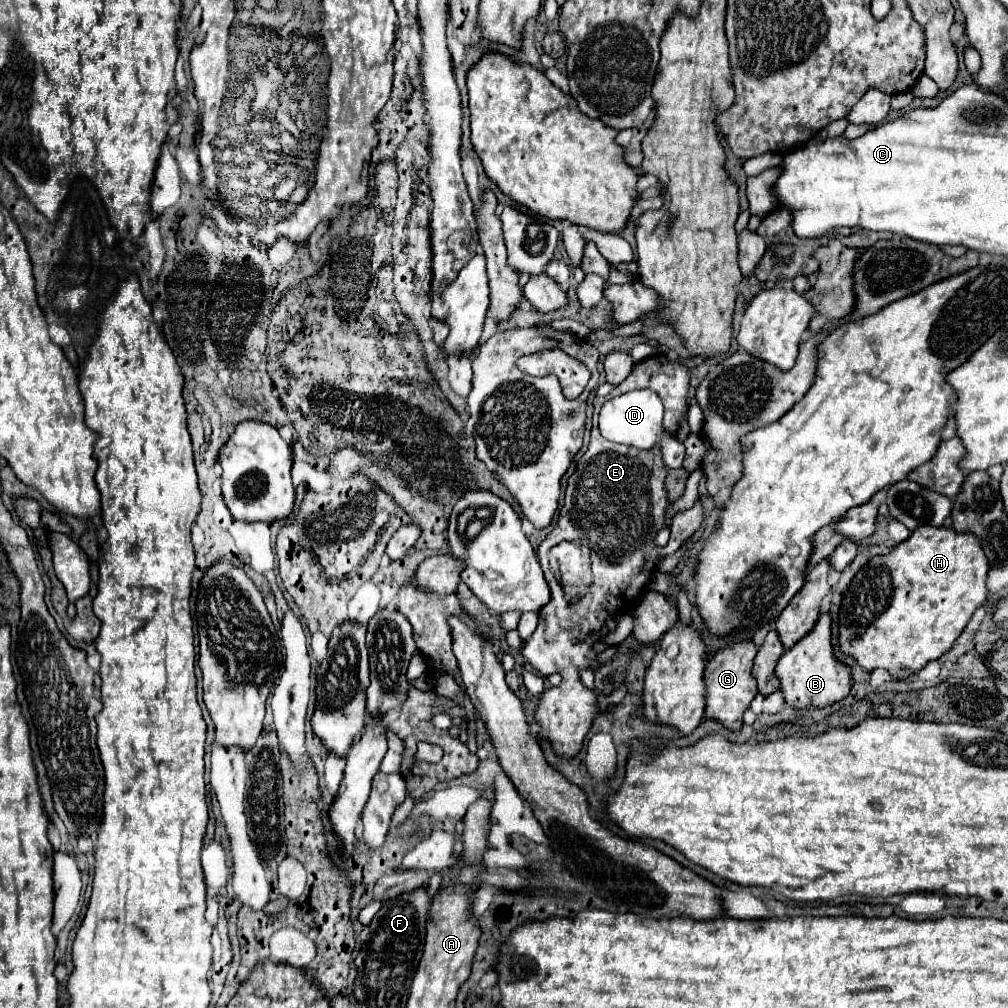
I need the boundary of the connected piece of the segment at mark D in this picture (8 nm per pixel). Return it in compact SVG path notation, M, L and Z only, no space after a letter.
M635 389L635 391L629 391L625 395L605 401L599 413L599 431L605 439L613 443L633 445L637 449L649 449L653 445L661 445L665 465L669 469L679 469L685 459L685 447L673 435L663 433L661 421L663 421L663 403L659 395L651 389Z

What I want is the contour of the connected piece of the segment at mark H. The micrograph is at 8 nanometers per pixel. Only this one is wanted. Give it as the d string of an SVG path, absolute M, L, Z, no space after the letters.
M921 525L917 531L913 531L913 533L909 535L909 539L905 539L905 541L899 543L899 545L895 545L889 555L873 557L873 559L855 575L855 579L851 581L849 591L845 593L843 603L841 603L841 611L839 611L839 645L841 645L841 649L843 649L845 653L853 655L853 657L857 659L857 663L859 663L865 671L873 671L873 669L883 667L883 669L887 669L895 679L905 677L905 675L909 675L909 673L915 673L915 671L923 669L927 661L939 659L941 655L945 655L945 653L953 647L955 639L963 633L963 629L965 629L967 623L971 621L975 609L985 603L987 593L989 593L989 591L987 591L987 585L985 585L985 581L987 581L987 571L989 571L989 559L985 557L983 547L979 545L979 539L977 539L973 533L955 533L955 531L949 529L949 527Z

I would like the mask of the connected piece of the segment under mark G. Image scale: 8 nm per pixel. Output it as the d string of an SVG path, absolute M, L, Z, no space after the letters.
M751 639L737 641L729 647L719 649L709 657L705 667L705 685L707 685L707 715L709 719L721 721L725 727L739 731L743 725L743 711L749 707L757 693L757 681L751 675L753 659L757 655L757 645Z

